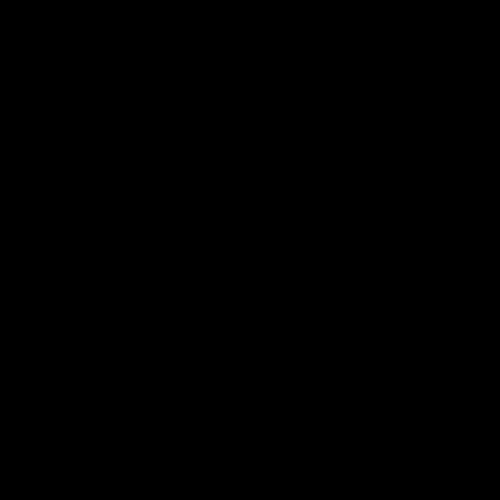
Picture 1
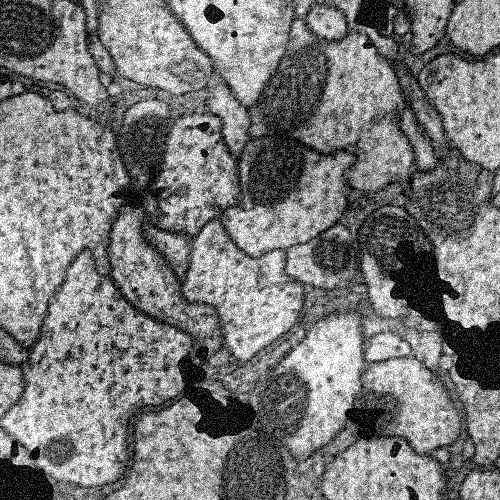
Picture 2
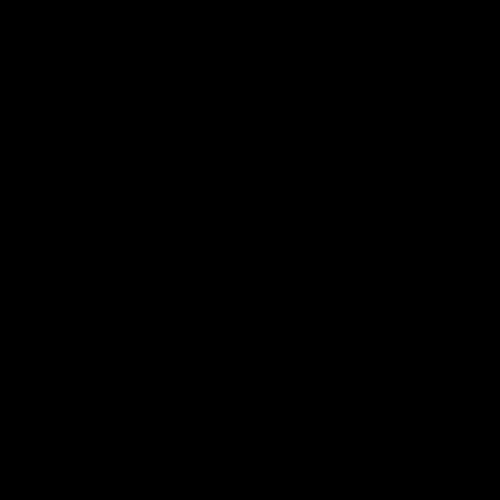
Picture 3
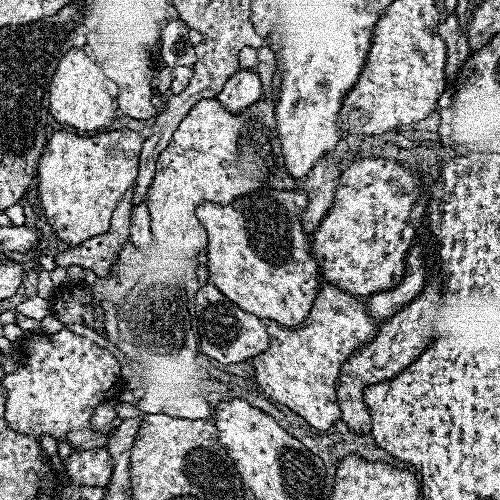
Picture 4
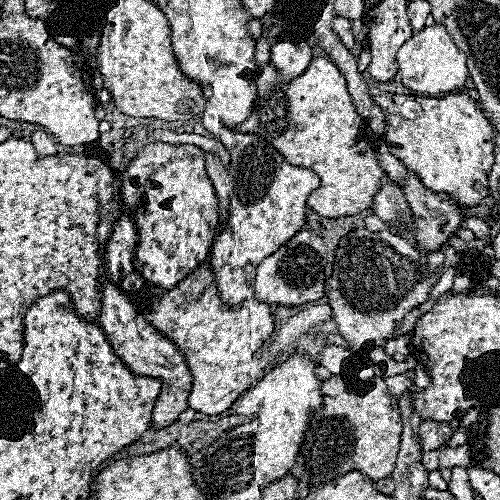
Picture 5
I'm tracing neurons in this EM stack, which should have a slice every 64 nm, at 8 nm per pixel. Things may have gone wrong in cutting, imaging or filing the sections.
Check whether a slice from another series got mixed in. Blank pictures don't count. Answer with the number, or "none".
none

